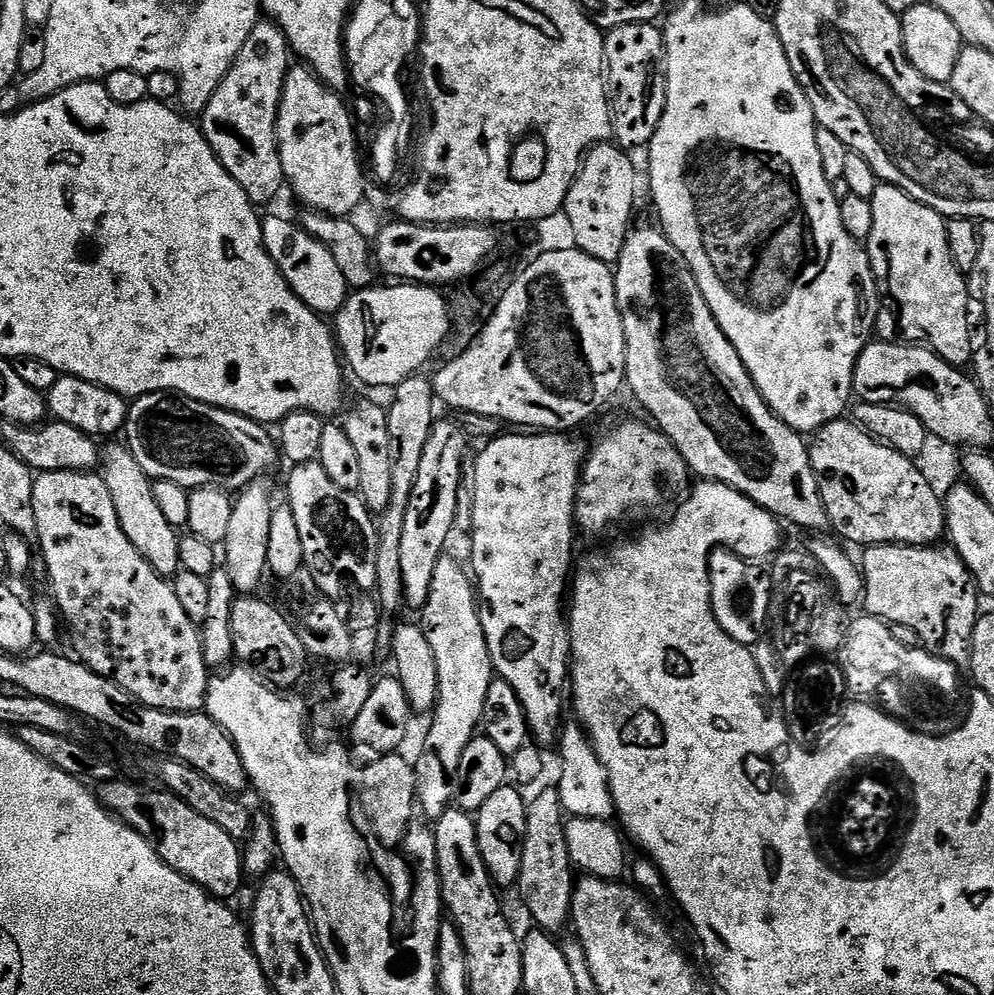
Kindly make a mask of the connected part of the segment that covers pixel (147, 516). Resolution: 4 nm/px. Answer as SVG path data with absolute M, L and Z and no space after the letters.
M108 442L103 445L100 454L100 468L106 482L106 490L110 490L110 498L114 498L114 510L118 510L118 522L122 522L122 530L126 530L126 538L130 538L130 542L134 542L134 550L138 550L138 554L142 554L142 558L146 558L146 562L150 562L150 566L159 576L175 577L176 573L181 571L181 533L174 526L170 526L170 522L166 522L166 517L158 507L158 501L154 499L154 490L152 489L154 481L151 476L146 474L146 470L142 470L142 466L138 466L138 458L134 458L127 443L112 443L116 442Z

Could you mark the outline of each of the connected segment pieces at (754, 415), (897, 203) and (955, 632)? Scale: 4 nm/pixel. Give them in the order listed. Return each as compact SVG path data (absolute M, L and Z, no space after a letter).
M659 227L640 228L637 232L635 229L628 233L628 241L624 244L622 254L614 265L614 275L616 277L616 301L626 338L626 370L624 375L627 391L632 391L636 395L637 402L653 416L651 419L654 421L655 427L670 438L670 442L680 451L689 469L695 475L697 472L704 480L716 480L719 484L725 484L738 490L743 496L754 501L759 508L764 508L771 516L777 517L781 521L787 522L789 520L790 523L797 524L798 527L805 528L808 532L816 532L812 534L827 533L830 525L826 506L822 502L820 483L810 462L809 445L806 443L805 437L801 433L795 432L790 426L786 426L786 422L778 419L762 398L762 394L754 386L742 358L738 358L738 350L734 350L734 346L726 338L726 334L722 334L706 298L702 298L702 290L698 290L698 282L692 271L689 270L686 258L682 258L682 254L668 241L667 236Z
M880 183L878 190L874 190L874 198L872 199L872 209L874 210L874 230L870 230L870 238L866 242L866 251L868 261L872 267L872 273L876 279L876 288L880 292L880 307L882 309L878 317L878 336L884 342L900 341L905 344L914 344L929 348L935 356L940 356L948 364L964 366L964 363L972 356L972 332L968 329L968 284L965 273L958 270L958 266L954 266L954 262L950 258L950 246L948 245L948 226L945 217L939 216L933 208L927 208L922 202L918 202L914 198L910 198L900 188L896 188L893 184Z
M874 544L865 547L862 604L868 607L865 609L871 615L879 616L889 625L897 629L909 628L932 655L963 666L970 660L972 631L978 619L978 589L955 548L940 547L915 544Z

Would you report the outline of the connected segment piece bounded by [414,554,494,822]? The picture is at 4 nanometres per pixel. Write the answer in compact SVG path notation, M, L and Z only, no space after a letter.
M445 554L436 564L434 582L430 582L430 598L422 609L426 642L430 642L434 666L438 666L438 698L430 716L432 725L424 736L424 749L414 759L414 771L419 811L432 822L453 807L461 782L462 750L470 746L481 727L482 706L486 706L494 679L490 650L480 621L478 596L469 573L465 569L464 572L458 561Z

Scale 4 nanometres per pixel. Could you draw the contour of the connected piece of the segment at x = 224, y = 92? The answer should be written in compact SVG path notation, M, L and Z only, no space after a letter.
M267 18L261 19L250 32L245 45L239 50L238 58L232 63L231 70L227 72L226 78L219 84L218 90L214 92L214 96L207 103L206 110L200 116L201 132L214 150L215 156L256 206L272 201L286 184L280 149L276 142L276 122L277 111L280 109L281 91L290 67L288 56L290 57L288 39L282 34L280 28Z

